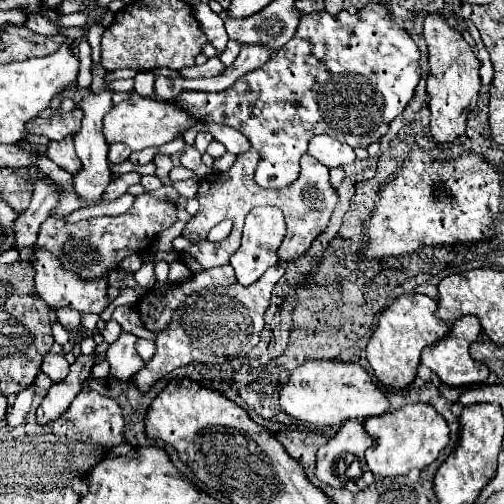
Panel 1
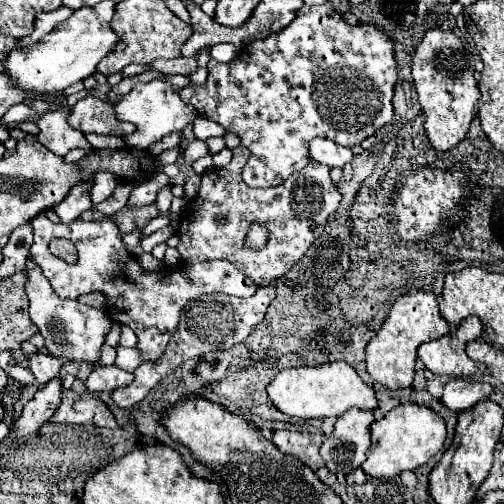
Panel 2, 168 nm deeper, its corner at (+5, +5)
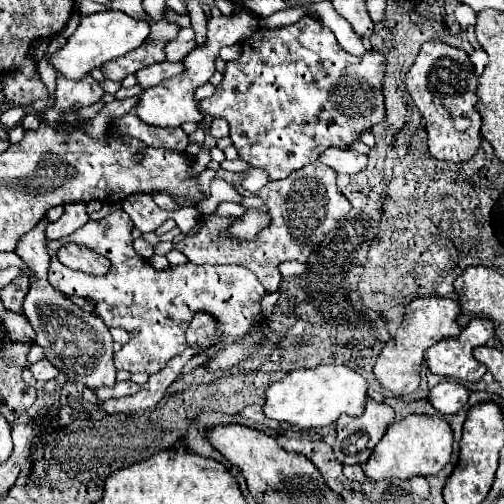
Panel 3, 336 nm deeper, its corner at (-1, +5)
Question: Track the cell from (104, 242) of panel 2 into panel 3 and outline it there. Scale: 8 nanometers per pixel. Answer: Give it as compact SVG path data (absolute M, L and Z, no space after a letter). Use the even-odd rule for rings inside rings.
M118 208L114 210L110 216L94 222L90 220L88 224L84 224L82 228L78 228L76 232L72 232L70 236L56 240L56 242L48 242L48 252L50 252L50 268L48 268L48 282L60 290L66 292L68 296L82 296L94 302L94 314L98 318L104 320L104 324L108 328L112 326L124 326L126 330L134 332L134 338L130 338L128 344L122 346L120 352L114 354L114 366L118 366L120 370L128 370L128 372L160 372L170 358L178 356L184 348L186 348L186 328L190 324L190 320L194 318L196 312L208 312L210 316L216 316L216 334L220 334L220 338L214 342L212 348L208 348L208 352L200 352L206 354L206 368L208 370L230 370L232 366L240 364L242 360L250 358L256 350L258 344L262 344L264 340L264 328L262 328L262 310L260 310L260 300L266 296L266 288L262 288L262 284L258 282L258 278L244 270L242 266L196 266L192 262L186 262L182 266L168 266L166 270L154 270L150 266L148 260L144 260L142 256L138 256L132 248L132 220L130 216ZM64 244L82 244L102 256L106 256L112 262L112 268L106 276L90 276L84 272L76 272L66 268L64 264L60 264L60 260L56 258L56 252L60 246Z

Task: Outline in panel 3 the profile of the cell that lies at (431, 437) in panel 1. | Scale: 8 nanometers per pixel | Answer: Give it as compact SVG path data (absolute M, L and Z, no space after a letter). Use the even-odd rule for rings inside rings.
M412 414L400 422L394 422L386 430L386 436L378 442L368 462L362 464L362 470L370 480L376 482L382 478L410 480L414 476L432 476L438 474L450 462L452 442L454 442L454 434L444 418Z

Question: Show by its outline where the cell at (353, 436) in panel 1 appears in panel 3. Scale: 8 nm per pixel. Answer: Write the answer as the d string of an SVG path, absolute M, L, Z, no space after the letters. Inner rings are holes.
M368 396L362 416L340 416L336 420L336 458L342 464L364 464L392 424L394 410Z

